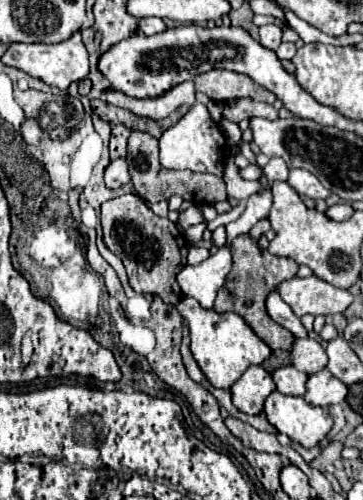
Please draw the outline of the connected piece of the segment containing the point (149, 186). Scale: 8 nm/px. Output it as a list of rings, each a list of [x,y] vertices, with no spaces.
[[[133,131],[129,137],[129,147],[127,147],[127,163],[129,163],[129,173],[133,177],[133,187],[139,191],[139,195],[151,203],[169,199],[171,195],[181,195],[183,199],[199,205],[215,205],[217,201],[227,199],[227,189],[221,177],[209,175],[209,173],[193,173],[193,171],[171,171],[161,167],[159,163],[159,141],[151,137],[149,133]]]

